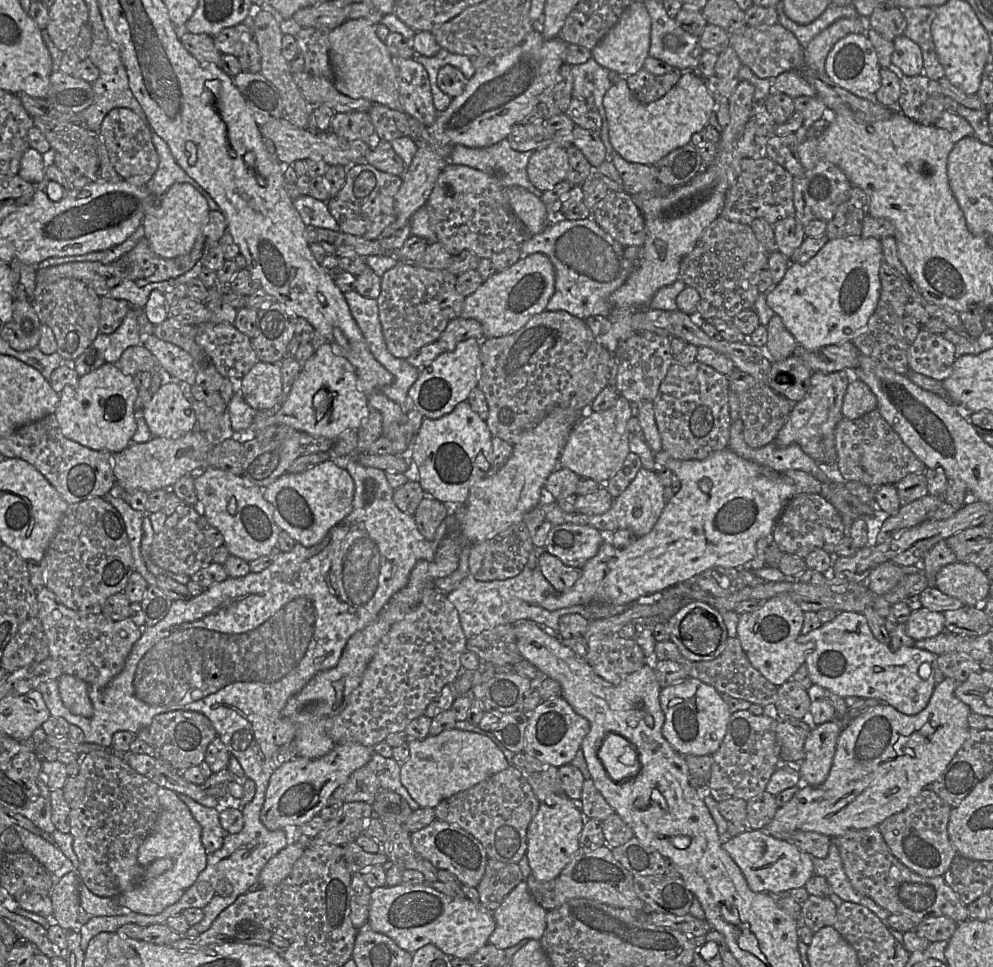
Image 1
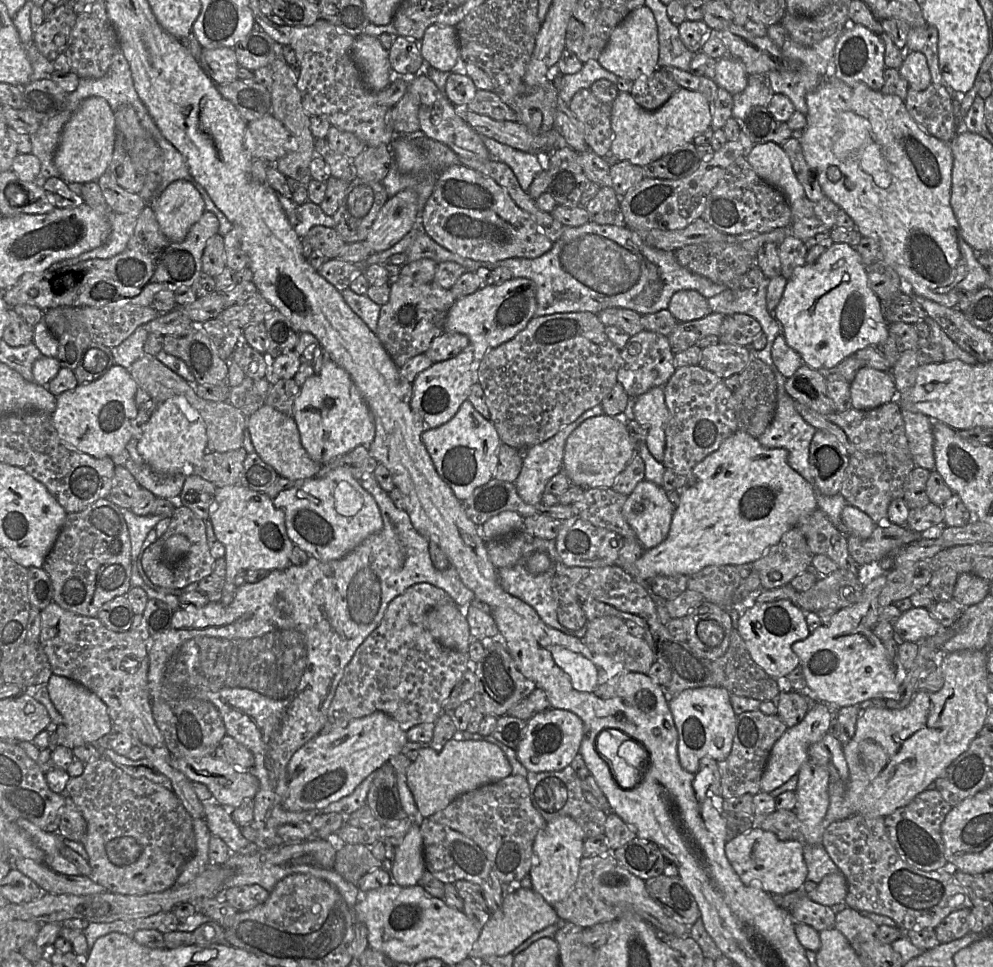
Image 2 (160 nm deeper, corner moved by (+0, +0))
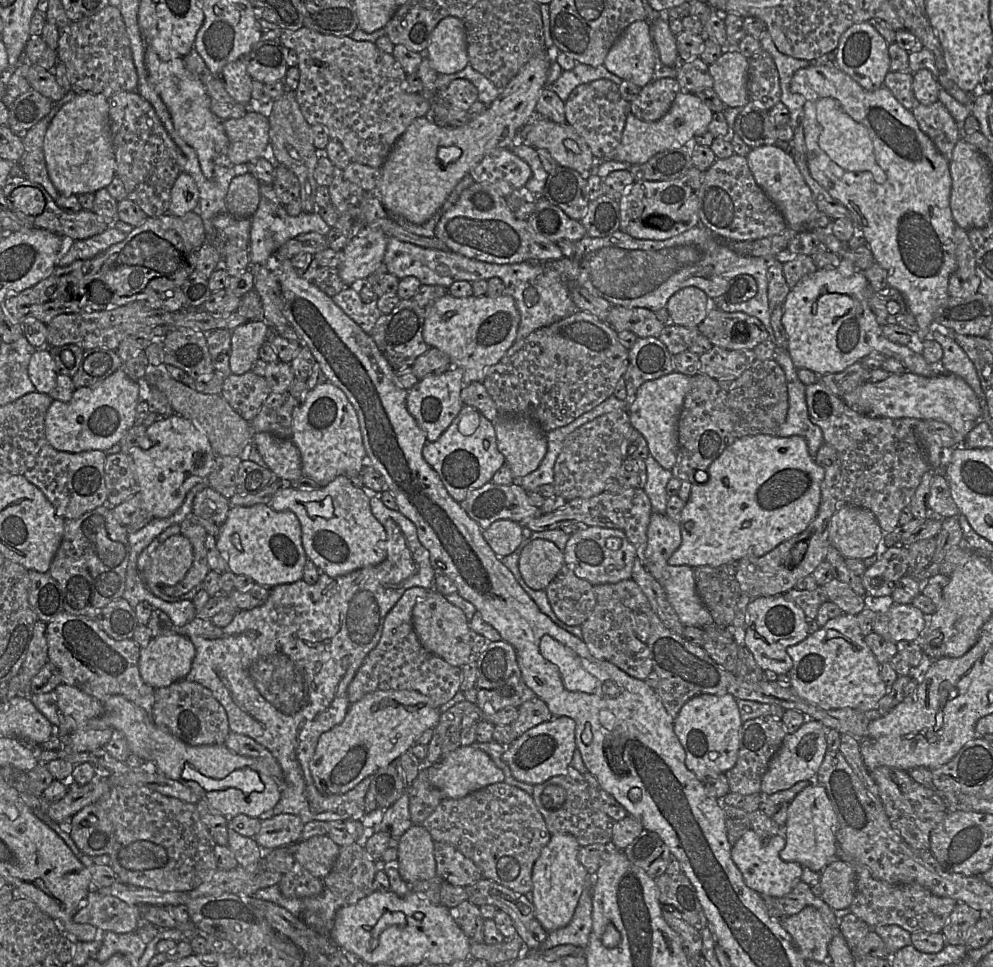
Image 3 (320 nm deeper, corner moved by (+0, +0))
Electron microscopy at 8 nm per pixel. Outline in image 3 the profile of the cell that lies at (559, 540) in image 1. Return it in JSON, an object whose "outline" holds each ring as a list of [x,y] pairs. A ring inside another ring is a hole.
{"outline":[[[586,526],[570,535],[563,553],[565,564],[593,586],[632,578],[636,548],[622,530]]]}

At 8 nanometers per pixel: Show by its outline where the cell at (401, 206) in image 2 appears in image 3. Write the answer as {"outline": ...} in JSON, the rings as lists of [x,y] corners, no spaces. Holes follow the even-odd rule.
{"outline":[[[365,226],[343,249],[344,259],[338,273],[346,287],[354,283],[364,285],[364,280],[383,262],[389,237],[379,227]]]}

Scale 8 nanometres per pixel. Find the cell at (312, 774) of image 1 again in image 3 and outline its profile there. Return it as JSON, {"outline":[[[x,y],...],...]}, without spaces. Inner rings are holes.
{"outline":[[[379,690],[366,694],[350,704],[344,720],[322,733],[318,739],[309,768],[318,791],[324,795],[342,794],[354,788],[365,777],[375,774],[417,743],[422,733],[439,723],[439,708],[430,704],[425,695],[414,690]]]}

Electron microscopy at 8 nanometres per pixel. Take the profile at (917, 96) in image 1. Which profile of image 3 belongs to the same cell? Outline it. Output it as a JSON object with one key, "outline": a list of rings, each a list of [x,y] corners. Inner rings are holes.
{"outline":[[[937,100],[930,105],[918,103],[911,112],[921,131],[931,139],[937,150],[950,162],[953,149],[960,139],[960,131],[946,107]]]}

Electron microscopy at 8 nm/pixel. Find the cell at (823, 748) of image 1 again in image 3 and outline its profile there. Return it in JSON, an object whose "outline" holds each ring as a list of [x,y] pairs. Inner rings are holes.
{"outline":[[[813,782],[802,789],[789,803],[787,820],[783,826],[786,844],[780,852],[785,862],[797,862],[802,867],[821,872],[838,856],[836,833],[838,819],[826,789]]]}

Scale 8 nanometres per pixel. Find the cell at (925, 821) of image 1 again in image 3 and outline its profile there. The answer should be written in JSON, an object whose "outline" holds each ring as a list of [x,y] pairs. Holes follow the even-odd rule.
{"outline":[[[880,766],[869,771],[876,782],[880,800],[889,818],[892,828],[915,850],[930,850],[930,834],[948,814],[942,796],[932,788],[924,787],[914,781],[906,771],[888,766]]]}

